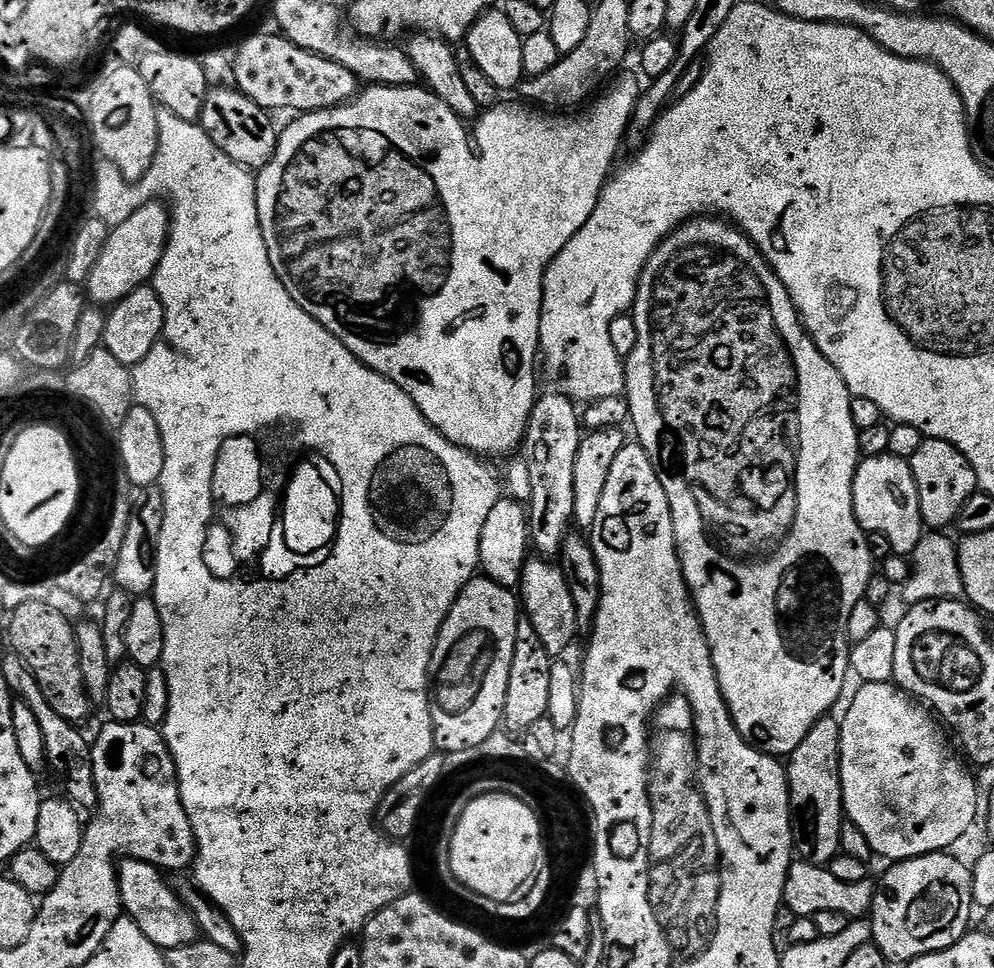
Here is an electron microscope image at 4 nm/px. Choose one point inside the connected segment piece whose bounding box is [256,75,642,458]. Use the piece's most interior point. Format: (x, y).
(427, 263)

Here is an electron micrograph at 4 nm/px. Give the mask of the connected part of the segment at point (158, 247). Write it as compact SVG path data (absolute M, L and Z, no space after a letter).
M146 202L130 218L120 221L108 233L108 241L102 250L102 258L94 266L86 285L86 296L93 305L111 306L117 304L126 294L145 287L156 274L156 268L162 262L162 254L168 245L168 230L170 227L170 212L167 207L160 204Z

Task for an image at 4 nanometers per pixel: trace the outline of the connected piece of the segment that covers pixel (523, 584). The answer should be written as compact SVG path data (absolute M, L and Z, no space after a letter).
M529 557L524 564L523 578L520 579L518 592L526 618L537 631L538 638L546 647L546 652L554 658L563 657L560 655L569 648L580 632L577 626L577 611L563 569L543 557Z

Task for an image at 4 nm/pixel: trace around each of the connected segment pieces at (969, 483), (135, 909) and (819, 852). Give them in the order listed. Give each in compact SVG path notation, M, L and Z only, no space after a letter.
M924 439L922 446L918 446L918 454L914 454L910 461L914 482L918 486L918 502L922 510L925 525L932 530L944 530L955 525L962 506L976 493L976 475L974 466L966 462L966 458L950 442Z
M124 858L119 861L118 875L120 878L120 902L123 911L135 922L138 930L142 930L142 934L146 934L146 938L150 938L150 942L154 942L154 946L158 946L161 950L167 950L196 943L198 939L196 920L192 917L191 910L176 895L171 883L166 878L164 881L165 873L161 869L141 860Z
M835 715L823 716L802 738L802 742L787 757L788 804L792 807L792 842L794 852L801 861L827 866L840 852L840 831L846 819L844 791L840 781L840 720Z

